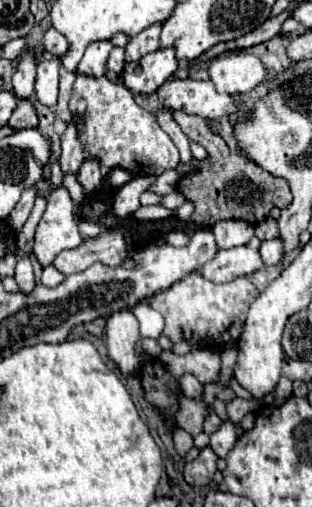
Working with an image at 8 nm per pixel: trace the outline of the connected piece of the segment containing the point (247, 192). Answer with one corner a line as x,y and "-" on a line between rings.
176,111
174,119
192,141
202,143
208,151
208,157
202,161
202,171
190,173
178,181
178,191
194,205
192,223
212,227
220,219
244,219
252,225
258,225
268,217
272,207
286,207
292,203
292,193
284,179
266,173
240,151
230,151
224,139
210,131
206,119
198,119
198,115
186,115
182,111

